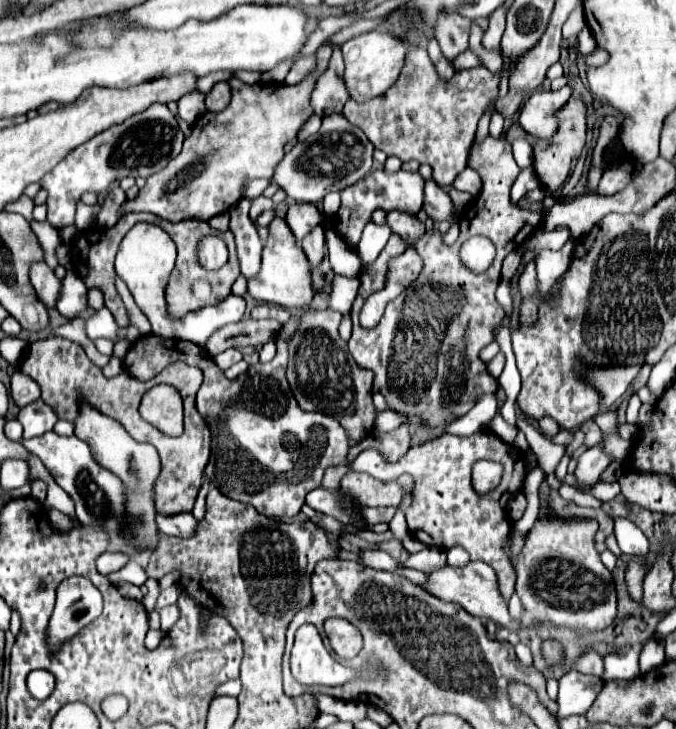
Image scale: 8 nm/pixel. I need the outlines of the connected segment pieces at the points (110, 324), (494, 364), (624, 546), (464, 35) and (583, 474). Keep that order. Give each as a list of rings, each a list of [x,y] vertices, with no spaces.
[[[101,308],[85,320],[85,332],[91,340],[113,338],[117,334],[117,324],[115,324],[111,312],[107,308]]]
[[[499,352],[499,354],[487,364],[487,370],[489,370],[489,374],[493,374],[495,378],[499,378],[501,372],[503,372],[503,366],[505,366],[505,356],[503,356],[503,352]]]
[[[627,517],[614,519],[614,532],[621,552],[627,556],[647,556],[649,542],[645,534]]]
[[[445,10],[439,12],[433,32],[435,32],[435,38],[437,38],[445,58],[455,60],[461,52],[465,52],[469,48],[467,46],[469,24],[471,24],[469,18],[463,18],[459,14],[449,14]]]
[[[603,440],[597,442],[591,450],[583,452],[579,456],[579,464],[577,464],[577,470],[575,470],[575,476],[581,484],[581,488],[589,488],[593,484],[599,482],[599,476],[601,472],[613,462],[613,458],[603,450]]]

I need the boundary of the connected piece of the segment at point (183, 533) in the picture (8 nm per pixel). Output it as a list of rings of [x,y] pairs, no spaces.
[[[191,512],[177,514],[177,516],[161,516],[161,514],[157,514],[155,522],[157,522],[159,532],[169,534],[169,536],[179,536],[179,538],[193,536],[195,528],[197,528],[197,520],[193,518]]]

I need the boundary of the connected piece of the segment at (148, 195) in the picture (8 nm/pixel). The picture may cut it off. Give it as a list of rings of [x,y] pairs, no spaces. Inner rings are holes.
[[[321,46],[317,50],[317,68],[309,74],[307,80],[295,86],[273,86],[273,84],[255,84],[249,86],[239,78],[231,78],[231,102],[223,112],[211,114],[205,112],[193,126],[189,138],[185,138],[183,150],[175,156],[161,172],[147,178],[147,186],[141,190],[141,210],[127,210],[127,202],[123,204],[123,212],[153,212],[167,222],[179,222],[183,218],[209,220],[215,214],[221,214],[241,198],[241,184],[245,178],[271,178],[277,160],[283,156],[283,146],[301,130],[309,116],[313,116],[313,108],[309,106],[309,96],[313,92],[313,84],[317,76],[325,72],[329,64],[329,56],[333,50],[329,46]]]

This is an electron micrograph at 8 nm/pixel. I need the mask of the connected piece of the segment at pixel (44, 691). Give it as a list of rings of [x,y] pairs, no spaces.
[[[33,670],[27,678],[27,688],[37,700],[47,700],[55,688],[55,678],[47,670]]]

